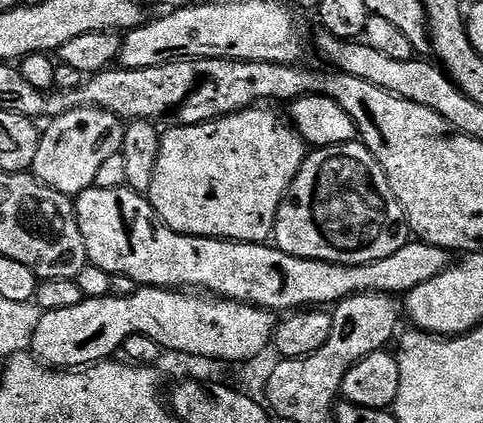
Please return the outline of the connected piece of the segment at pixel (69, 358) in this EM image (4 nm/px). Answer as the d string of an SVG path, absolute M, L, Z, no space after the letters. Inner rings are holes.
M139 287L135 290L135 292L131 295L127 295L126 297L114 297L112 295L107 297L86 297L75 307L63 307L62 309L56 309L50 313L42 312L41 318L39 319L39 325L33 335L31 352L42 365L54 371L77 371L82 367L96 365L99 361L112 358L114 354L120 350L123 339L127 339L131 335L147 335L147 339L155 339L155 343L159 343L162 350L168 352L170 349L173 353L186 353L189 357L206 357L209 361L238 361L238 363L244 363L259 355L259 353L264 349L270 348L273 339L273 331L276 329L277 323L278 318L274 316L270 310L260 309L258 305L245 305L241 301L226 301L219 297L206 295L201 291L178 291L176 289Z

